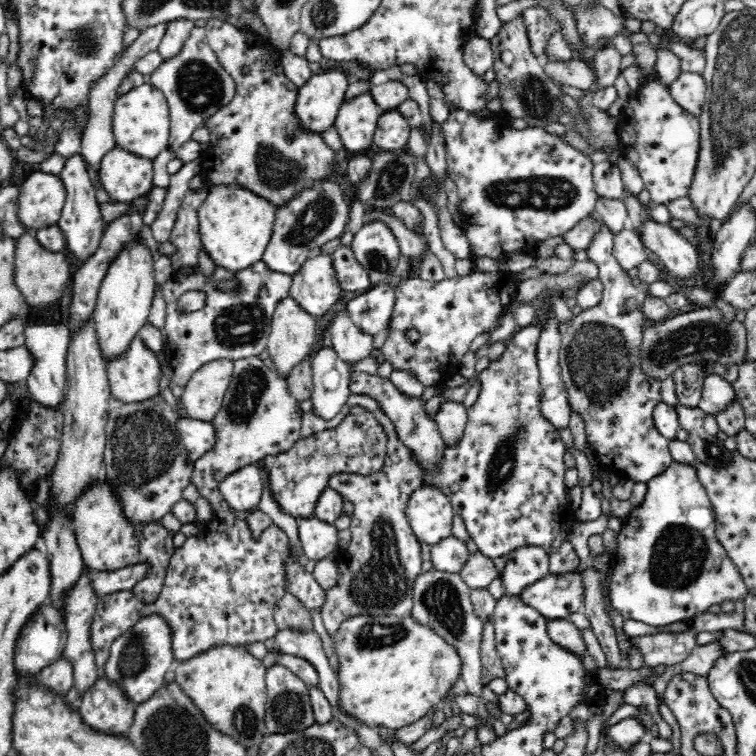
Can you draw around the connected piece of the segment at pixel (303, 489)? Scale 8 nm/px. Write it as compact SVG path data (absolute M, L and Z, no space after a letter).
M352 408L336 428L300 438L291 450L270 459L266 472L272 497L285 514L312 519L316 502L322 490L329 486L328 478L332 474L374 474L382 469L386 448L386 434L376 418L362 408Z

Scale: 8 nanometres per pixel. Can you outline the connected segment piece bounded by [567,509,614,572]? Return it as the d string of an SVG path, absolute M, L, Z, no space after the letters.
M609 510L610 514L602 514L597 517L595 521L578 522L574 520L572 523L568 524L567 528L570 529L568 535L568 541L572 543L574 549L579 552L580 564L577 570L580 572L587 566L592 566L594 555L590 556L590 550L588 547L588 539L594 535L602 536L610 520L614 517L614 510Z

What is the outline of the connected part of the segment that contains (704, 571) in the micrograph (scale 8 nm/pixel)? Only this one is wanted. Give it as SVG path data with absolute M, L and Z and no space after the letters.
M673 462L663 471L662 474L654 478L650 478L646 482L647 488L645 496L638 504L638 506L632 508L630 516L628 516L628 522L618 533L617 548L610 556L610 569L611 569L611 582L609 584L609 601L611 607L616 609L623 618L630 618L630 620L638 620L638 622L644 622L644 624L650 624L650 626L664 626L664 624L674 624L674 622L682 622L682 620L692 620L697 614L706 612L710 606L714 604L722 604L726 600L736 602L737 600L743 600L747 595L747 586L744 579L741 577L738 567L731 561L731 558L727 555L726 549L716 537L716 518L714 515L714 509L711 505L711 500L707 495L707 490L704 485L698 480L696 470L687 466L686 464L677 464Z

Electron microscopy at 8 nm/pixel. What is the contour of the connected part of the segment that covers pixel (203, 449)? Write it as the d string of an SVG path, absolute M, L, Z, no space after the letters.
M182 414L175 422L178 435L189 460L198 461L216 445L216 435L211 422L195 420Z

